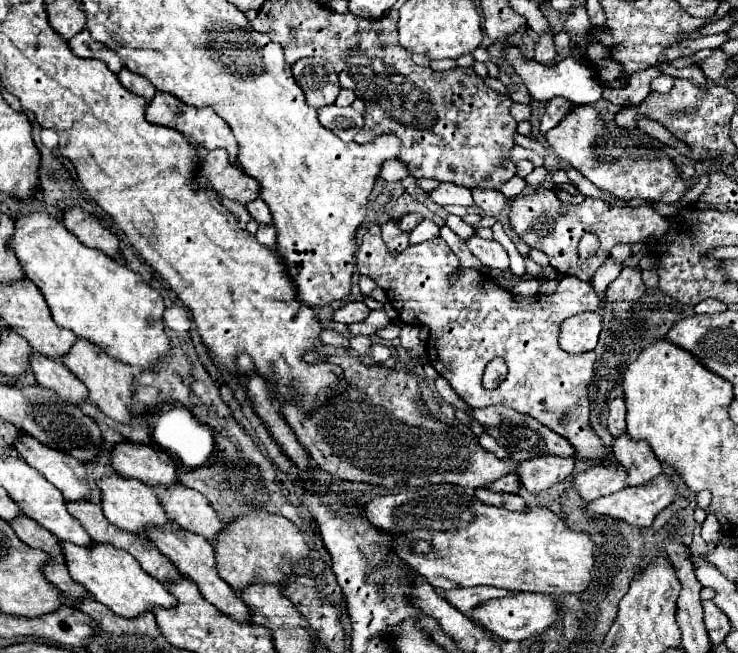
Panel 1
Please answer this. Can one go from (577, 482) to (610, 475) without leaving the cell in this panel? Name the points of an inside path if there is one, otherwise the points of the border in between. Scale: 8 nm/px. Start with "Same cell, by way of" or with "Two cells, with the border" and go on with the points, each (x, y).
Same cell, by way of (593, 480)

